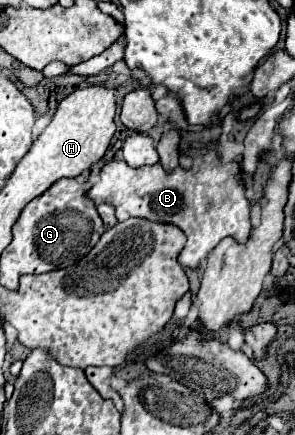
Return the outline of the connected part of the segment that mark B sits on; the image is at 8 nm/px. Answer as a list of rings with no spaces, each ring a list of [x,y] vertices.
[[[215,158],[213,162],[203,162],[199,166],[199,170],[183,170],[177,168],[173,174],[165,172],[161,168],[161,164],[155,166],[143,166],[143,168],[131,168],[127,166],[123,160],[111,160],[101,168],[101,180],[87,192],[87,200],[95,202],[95,206],[99,206],[99,202],[107,202],[109,206],[115,206],[115,216],[119,222],[133,218],[133,216],[141,216],[141,218],[149,218],[155,222],[175,222],[175,226],[179,226],[185,236],[185,248],[179,254],[179,264],[185,268],[201,268],[203,262],[207,262],[207,254],[211,254],[211,250],[227,236],[235,238],[237,242],[247,242],[247,234],[251,234],[251,224],[249,224],[249,200],[245,198],[245,186],[243,186],[243,176],[241,176],[241,168],[239,164],[221,164],[219,158]]]

